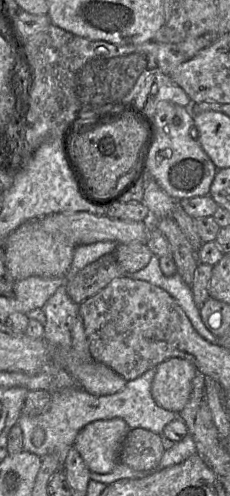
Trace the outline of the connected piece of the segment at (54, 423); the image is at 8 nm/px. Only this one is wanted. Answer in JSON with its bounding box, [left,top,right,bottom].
[16,368,178,450]

